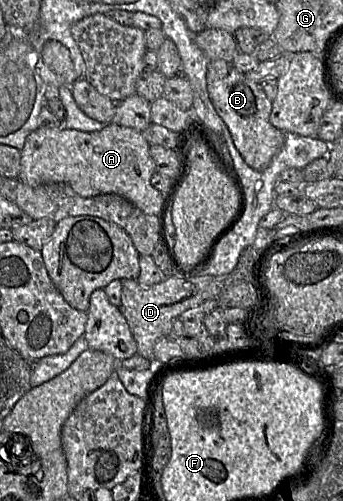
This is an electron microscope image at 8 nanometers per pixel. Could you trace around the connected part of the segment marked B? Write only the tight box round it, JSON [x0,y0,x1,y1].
[206,59,285,171]

